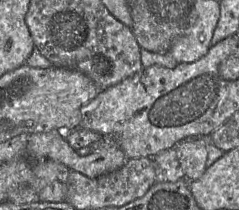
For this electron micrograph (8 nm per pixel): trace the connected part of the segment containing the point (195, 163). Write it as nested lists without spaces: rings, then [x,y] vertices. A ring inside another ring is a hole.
[[[207,137],[186,138],[175,147],[185,178],[189,181],[199,179],[206,170]]]

